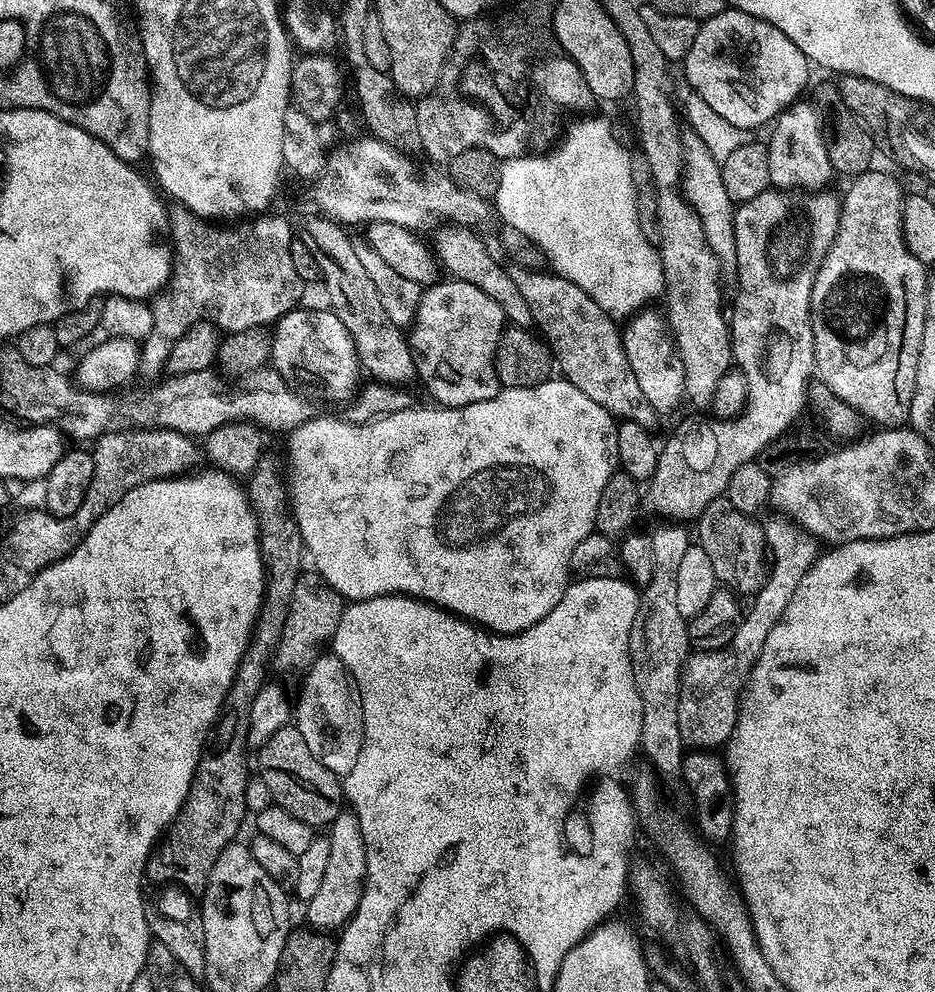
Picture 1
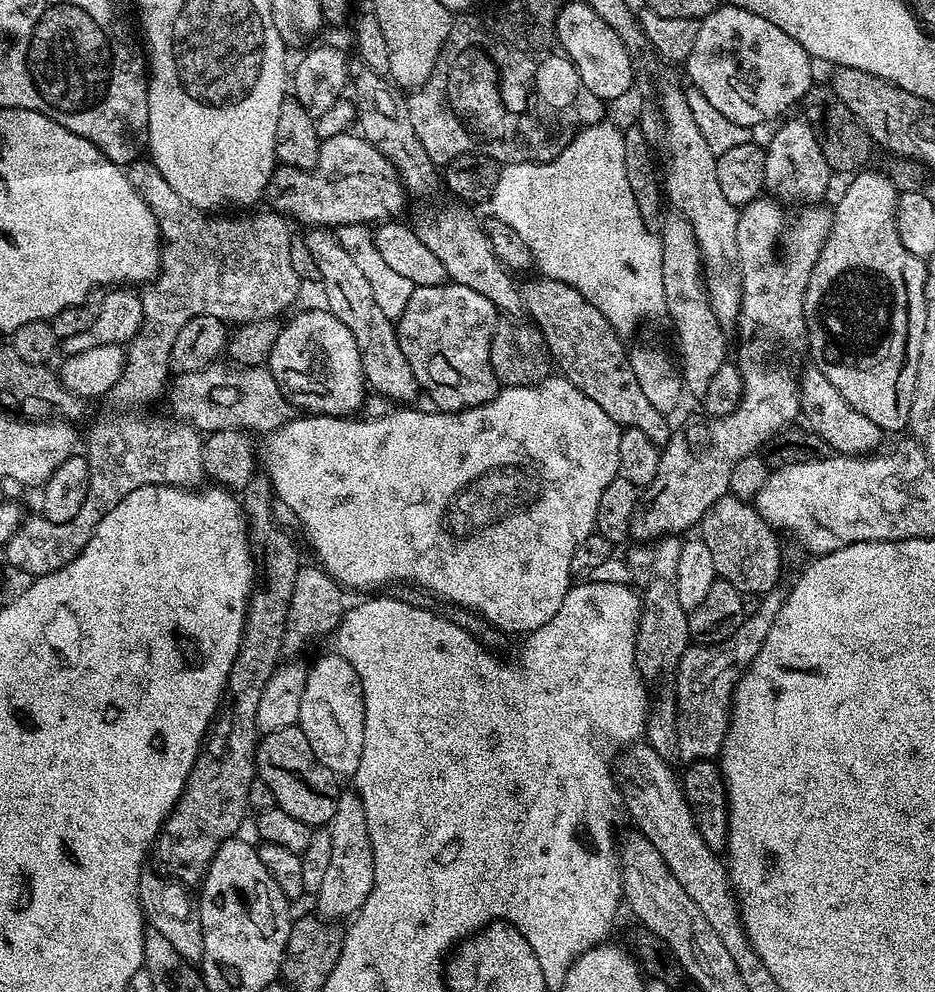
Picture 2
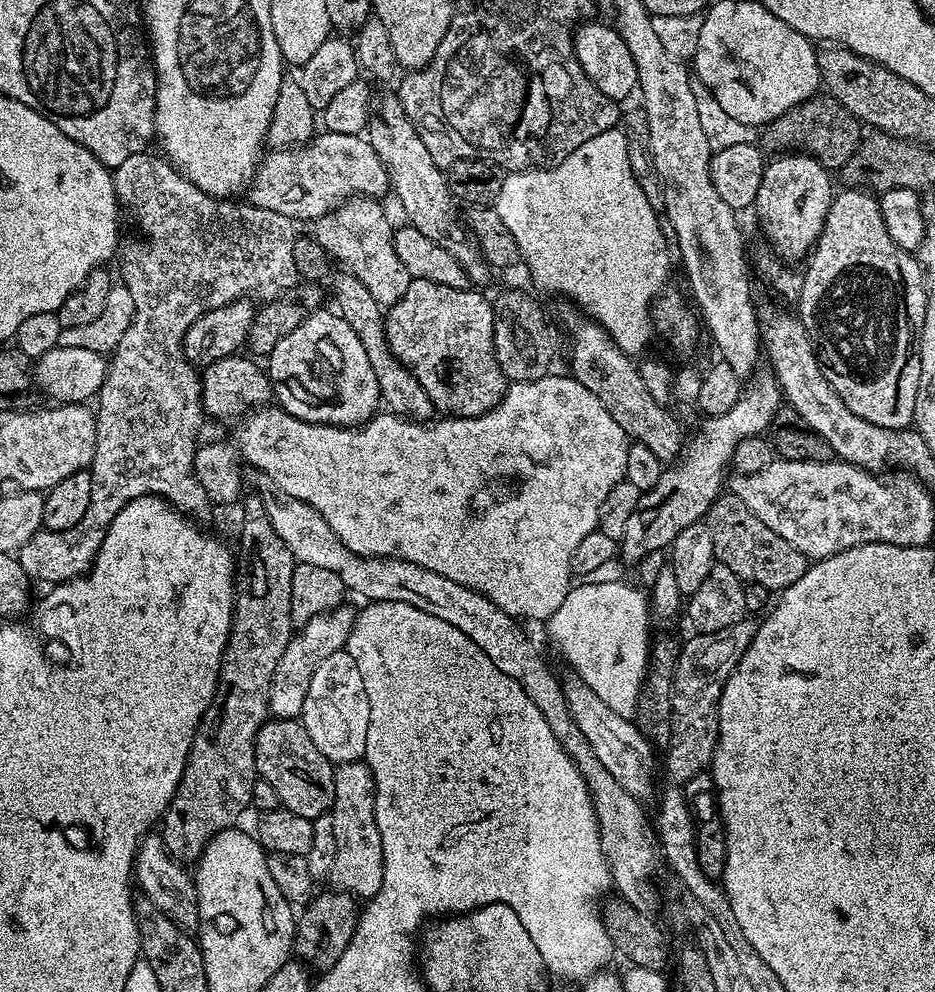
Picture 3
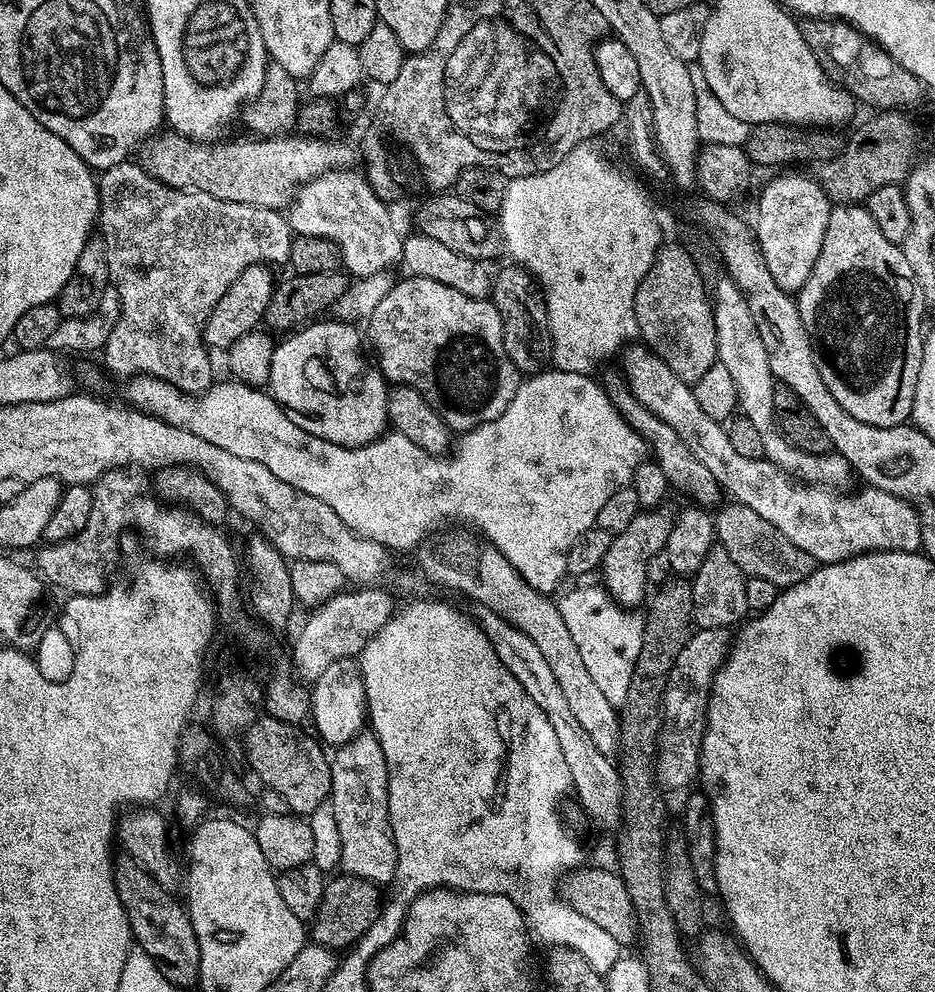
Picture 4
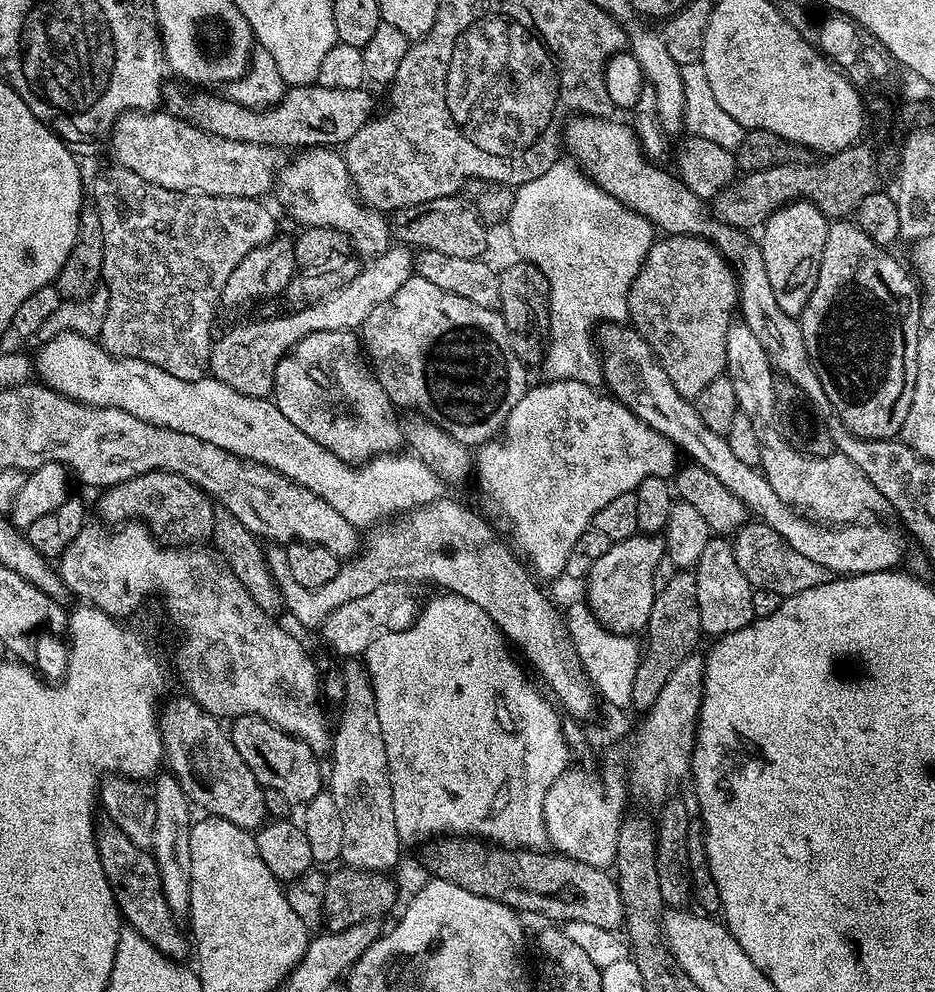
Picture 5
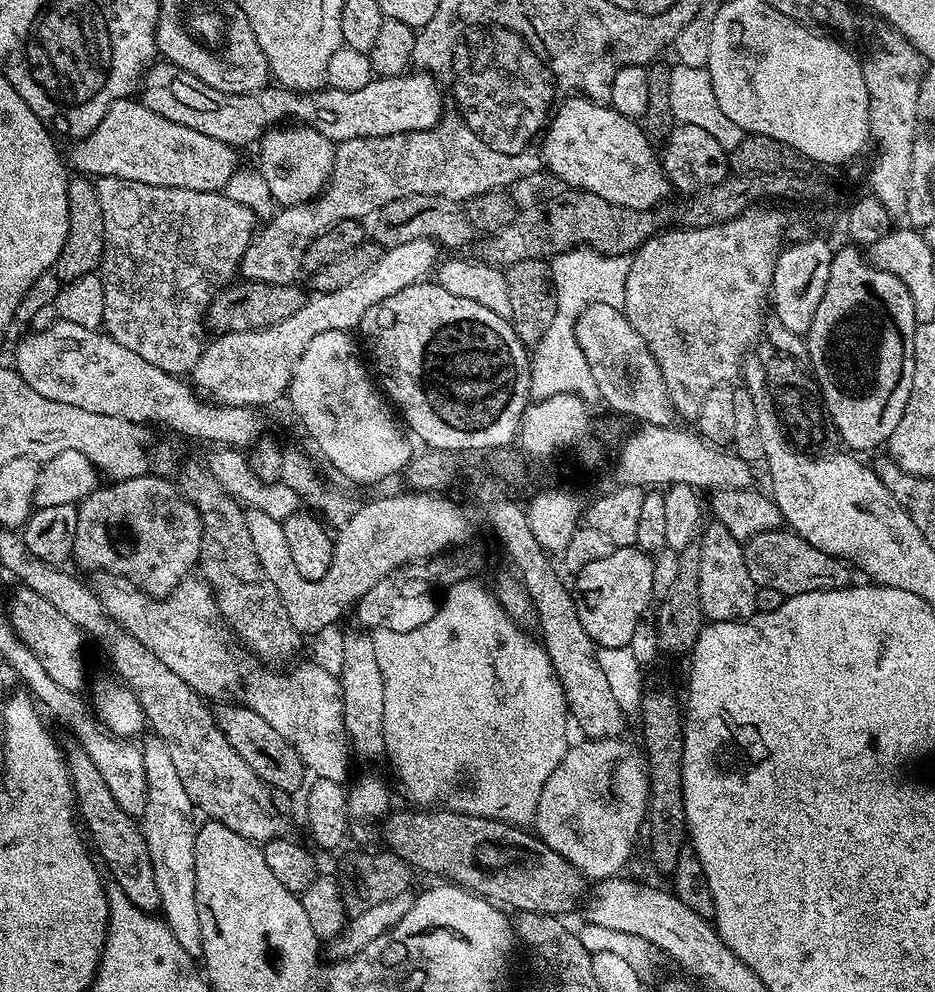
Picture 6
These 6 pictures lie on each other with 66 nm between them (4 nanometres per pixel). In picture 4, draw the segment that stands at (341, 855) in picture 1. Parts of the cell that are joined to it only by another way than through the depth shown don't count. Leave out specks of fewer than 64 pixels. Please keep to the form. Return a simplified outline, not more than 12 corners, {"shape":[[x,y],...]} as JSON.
{"shape":[[375,732],[333,752],[339,867],[396,878],[388,771]]}

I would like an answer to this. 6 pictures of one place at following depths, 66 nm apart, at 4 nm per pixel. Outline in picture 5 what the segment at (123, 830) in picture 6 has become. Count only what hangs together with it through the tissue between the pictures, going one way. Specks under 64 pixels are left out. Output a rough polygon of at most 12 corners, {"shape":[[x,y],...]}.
{"shape":[[108,818],[98,860],[127,927],[173,962],[190,940],[153,853]]}

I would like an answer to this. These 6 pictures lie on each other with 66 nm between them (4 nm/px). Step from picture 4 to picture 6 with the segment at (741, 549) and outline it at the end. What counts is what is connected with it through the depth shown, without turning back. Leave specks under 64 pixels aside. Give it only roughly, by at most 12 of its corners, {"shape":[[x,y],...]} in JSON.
{"shape":[[791,530],[746,544],[759,587],[785,598],[846,588],[849,561]]}

